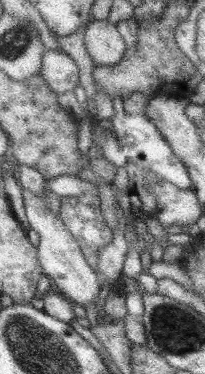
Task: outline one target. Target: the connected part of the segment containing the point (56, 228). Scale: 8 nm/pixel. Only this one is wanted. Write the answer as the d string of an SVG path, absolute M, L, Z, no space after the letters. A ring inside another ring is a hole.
M22 189L22 200L27 218L26 226L34 230L39 237L39 243L36 247L38 262L43 268L44 275L50 278L52 288L58 288L62 292L62 296L82 307L95 305L100 290L98 275L94 273L94 269L84 259L76 240L66 230L60 217L50 211L42 197L38 198L38 196L30 194L28 190Z

